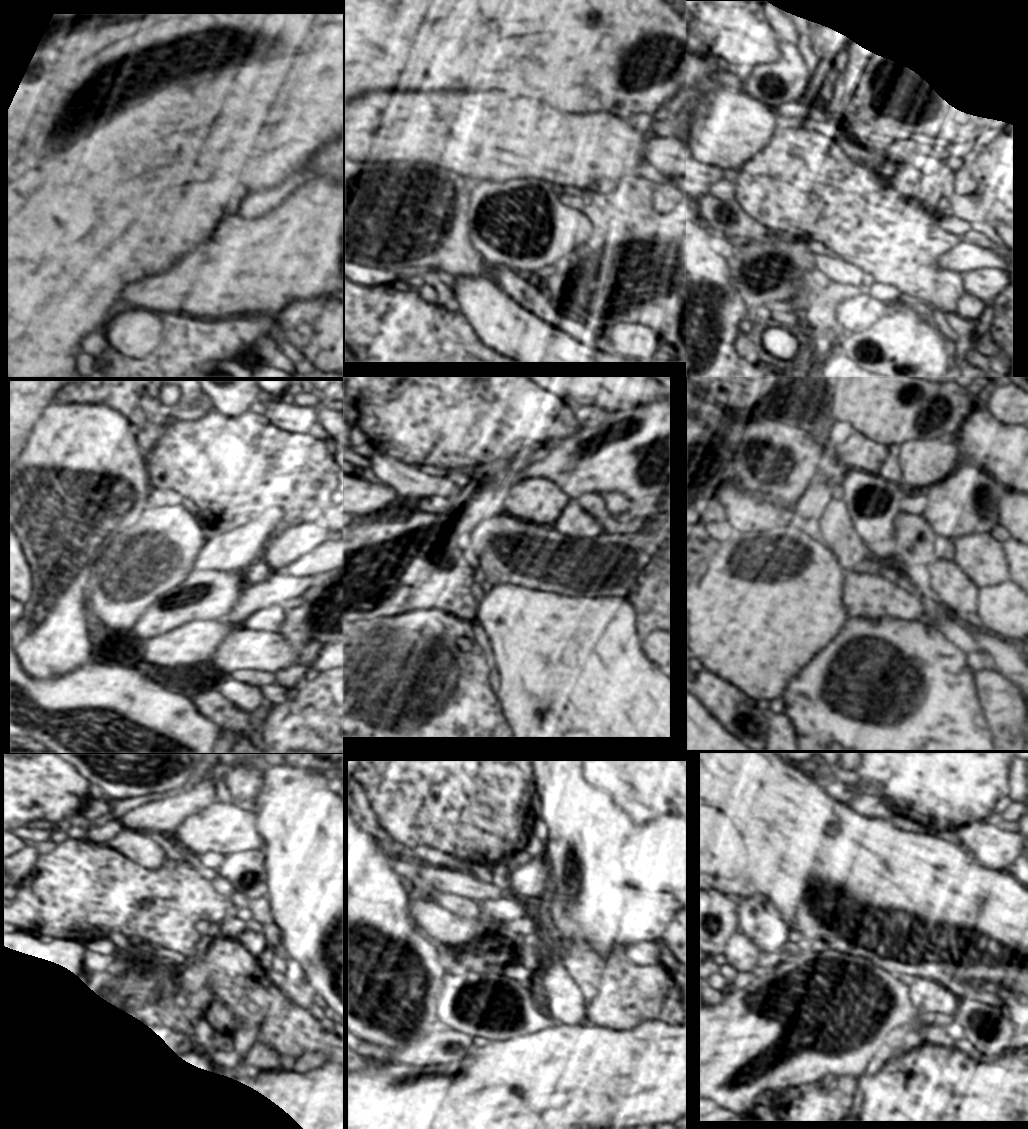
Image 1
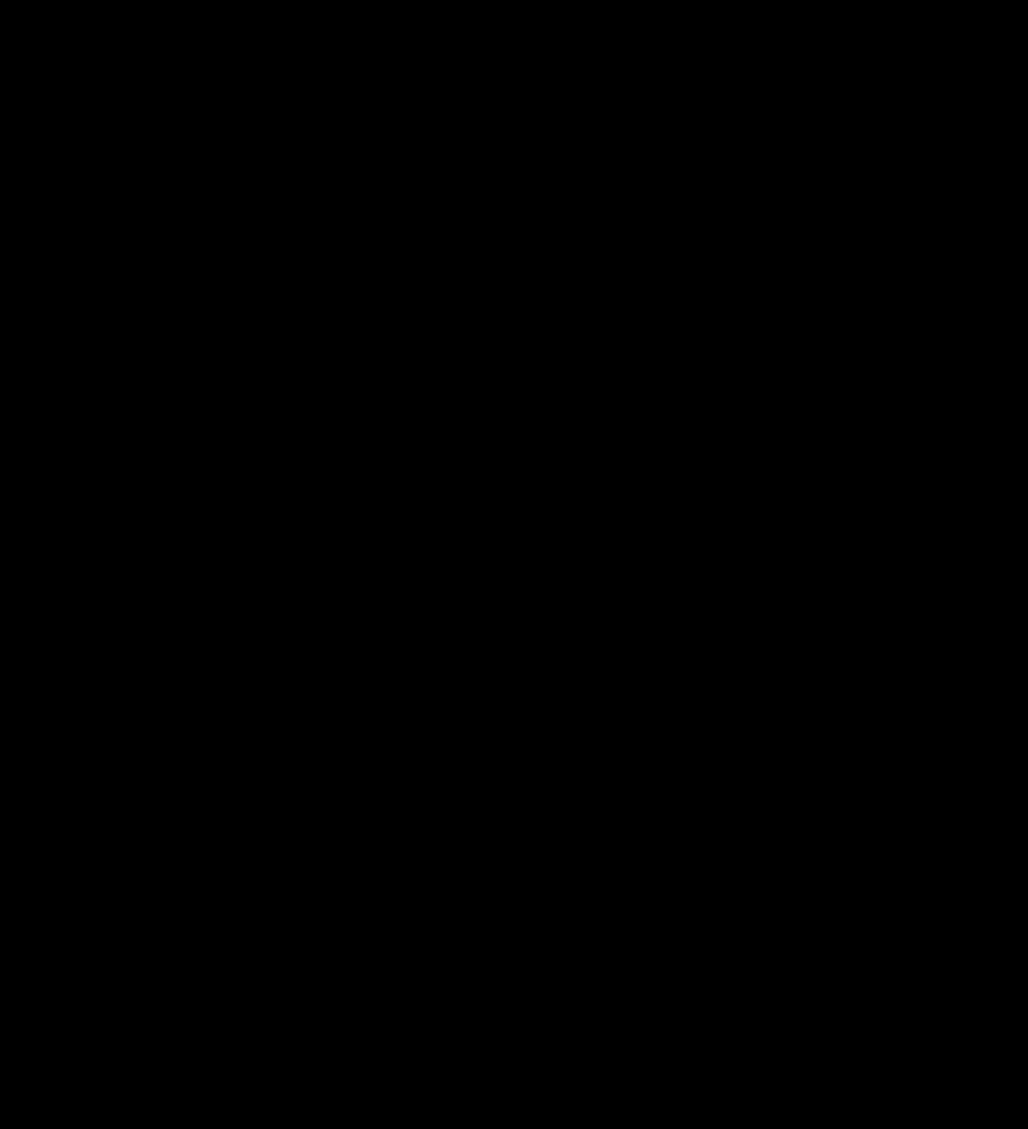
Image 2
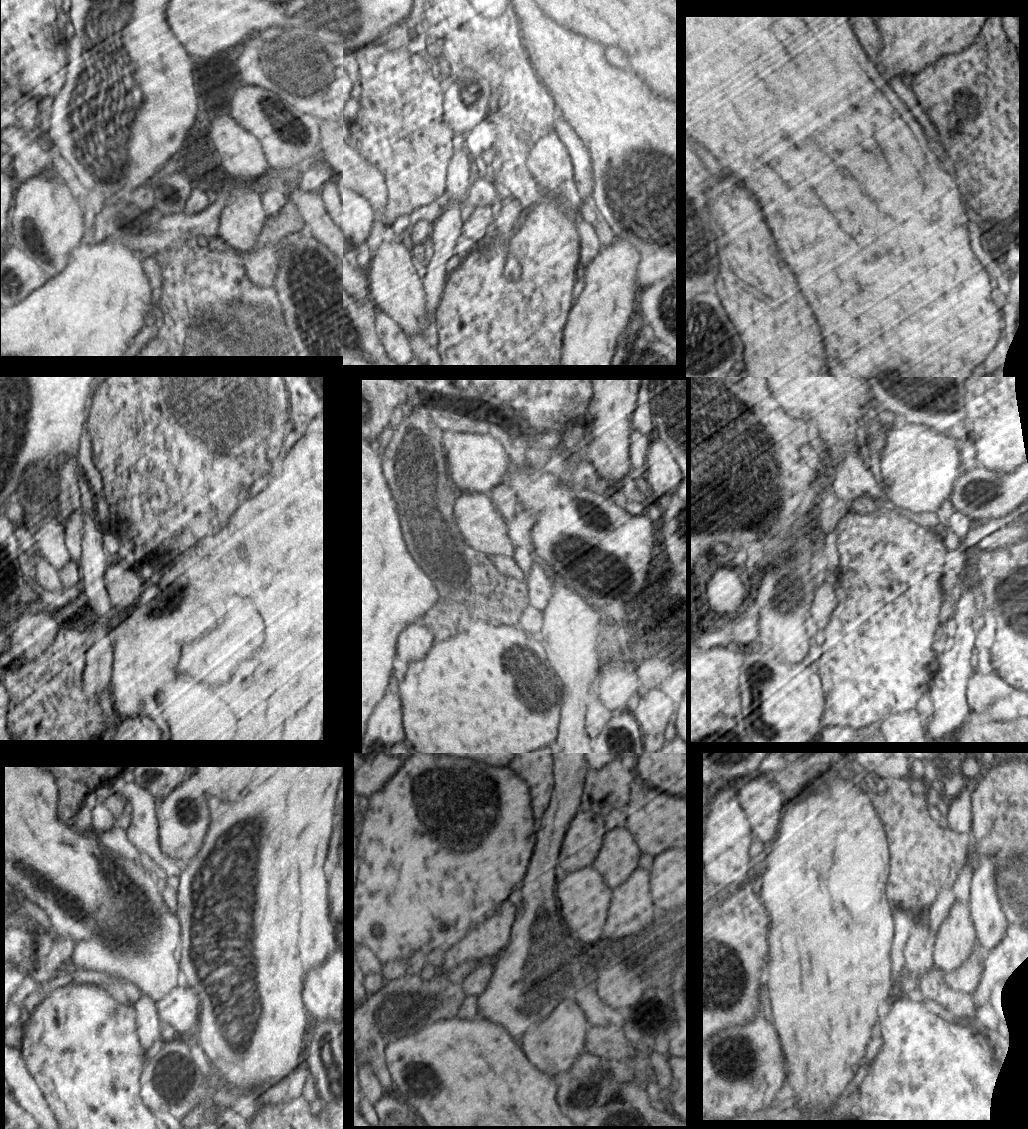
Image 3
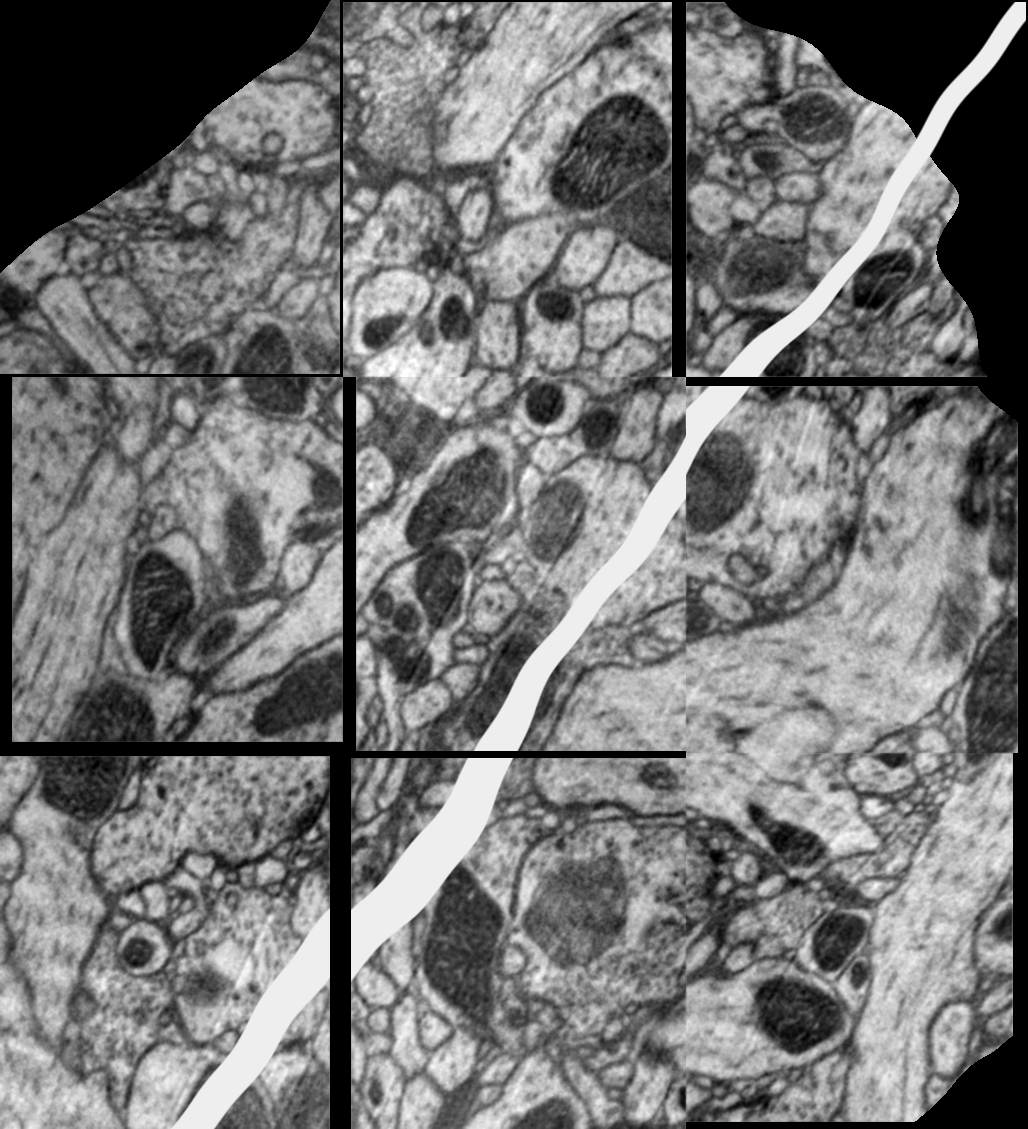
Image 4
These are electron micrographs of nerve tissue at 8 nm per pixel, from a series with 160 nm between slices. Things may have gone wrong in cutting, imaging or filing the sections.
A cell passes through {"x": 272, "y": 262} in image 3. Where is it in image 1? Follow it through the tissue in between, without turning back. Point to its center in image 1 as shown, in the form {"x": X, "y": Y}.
{"x": 341, "y": 654}

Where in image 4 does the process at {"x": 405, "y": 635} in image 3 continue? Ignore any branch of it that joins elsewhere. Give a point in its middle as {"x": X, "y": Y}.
{"x": 646, "y": 649}

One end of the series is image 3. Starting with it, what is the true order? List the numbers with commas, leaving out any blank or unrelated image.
3, 1, 4

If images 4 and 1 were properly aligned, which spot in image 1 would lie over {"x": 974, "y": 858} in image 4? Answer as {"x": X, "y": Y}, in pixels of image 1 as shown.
{"x": 643, "y": 1086}

